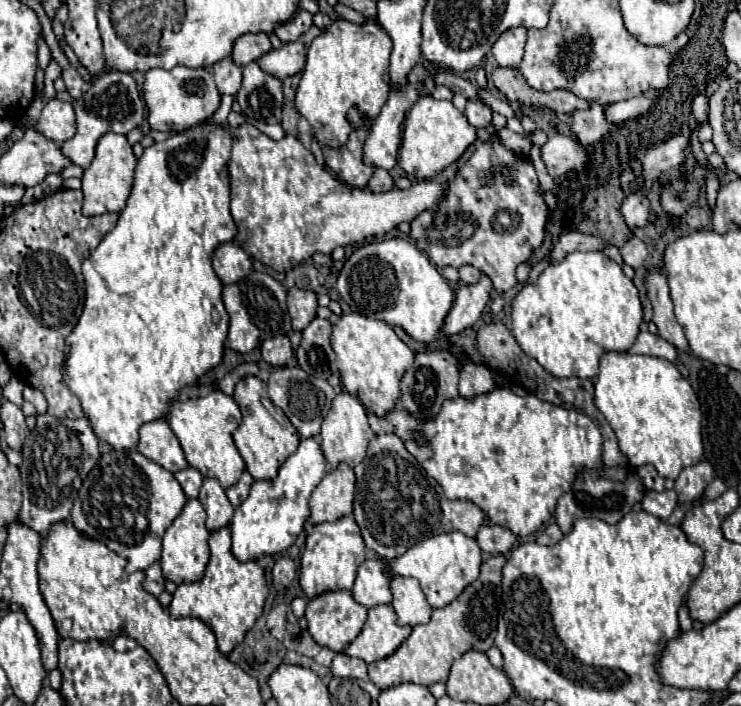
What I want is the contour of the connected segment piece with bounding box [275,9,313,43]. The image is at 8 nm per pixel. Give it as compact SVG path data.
M299 9L287 23L281 23L279 27L275 27L275 33L283 43L291 43L291 41L299 39L305 31L309 31L311 25L313 25L311 23L311 13Z

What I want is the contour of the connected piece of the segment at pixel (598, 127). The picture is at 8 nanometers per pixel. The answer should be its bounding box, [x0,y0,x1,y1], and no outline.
[571,103,607,145]

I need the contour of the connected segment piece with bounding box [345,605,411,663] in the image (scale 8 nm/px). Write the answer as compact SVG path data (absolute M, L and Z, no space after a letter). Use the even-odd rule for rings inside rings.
M377 605L369 609L363 631L347 647L347 655L373 663L393 655L399 645L411 635L411 627L397 625L397 615L391 605Z

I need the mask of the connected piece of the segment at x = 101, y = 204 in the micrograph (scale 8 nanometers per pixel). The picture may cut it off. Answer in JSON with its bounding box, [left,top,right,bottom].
[83,133,137,215]

